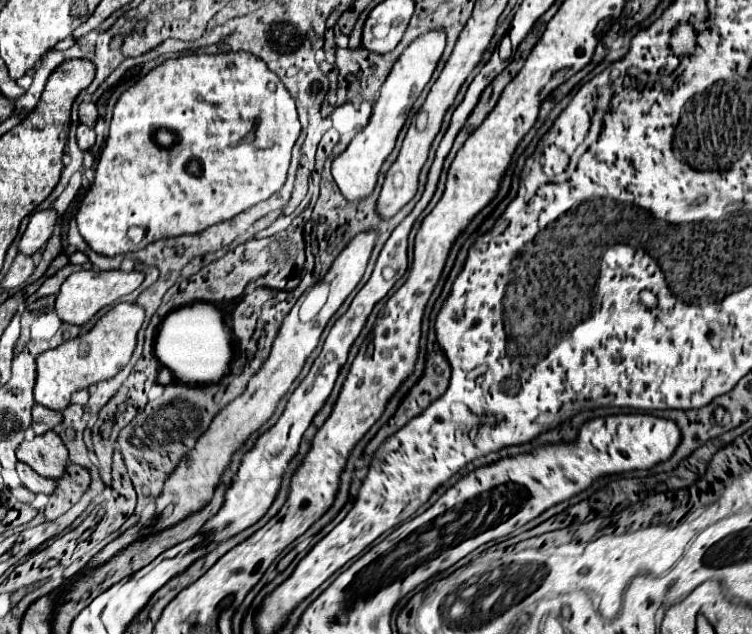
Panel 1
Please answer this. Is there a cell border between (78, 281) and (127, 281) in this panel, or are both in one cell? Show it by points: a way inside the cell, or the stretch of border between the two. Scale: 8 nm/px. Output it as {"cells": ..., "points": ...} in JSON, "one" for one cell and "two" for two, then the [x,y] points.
{"cells":"one","points":[[95,282]]}

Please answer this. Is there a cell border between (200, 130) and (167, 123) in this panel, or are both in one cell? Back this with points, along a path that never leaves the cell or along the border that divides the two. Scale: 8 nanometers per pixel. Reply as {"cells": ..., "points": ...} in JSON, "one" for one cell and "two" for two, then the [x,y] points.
{"cells":"one","points":[[192,124]]}

